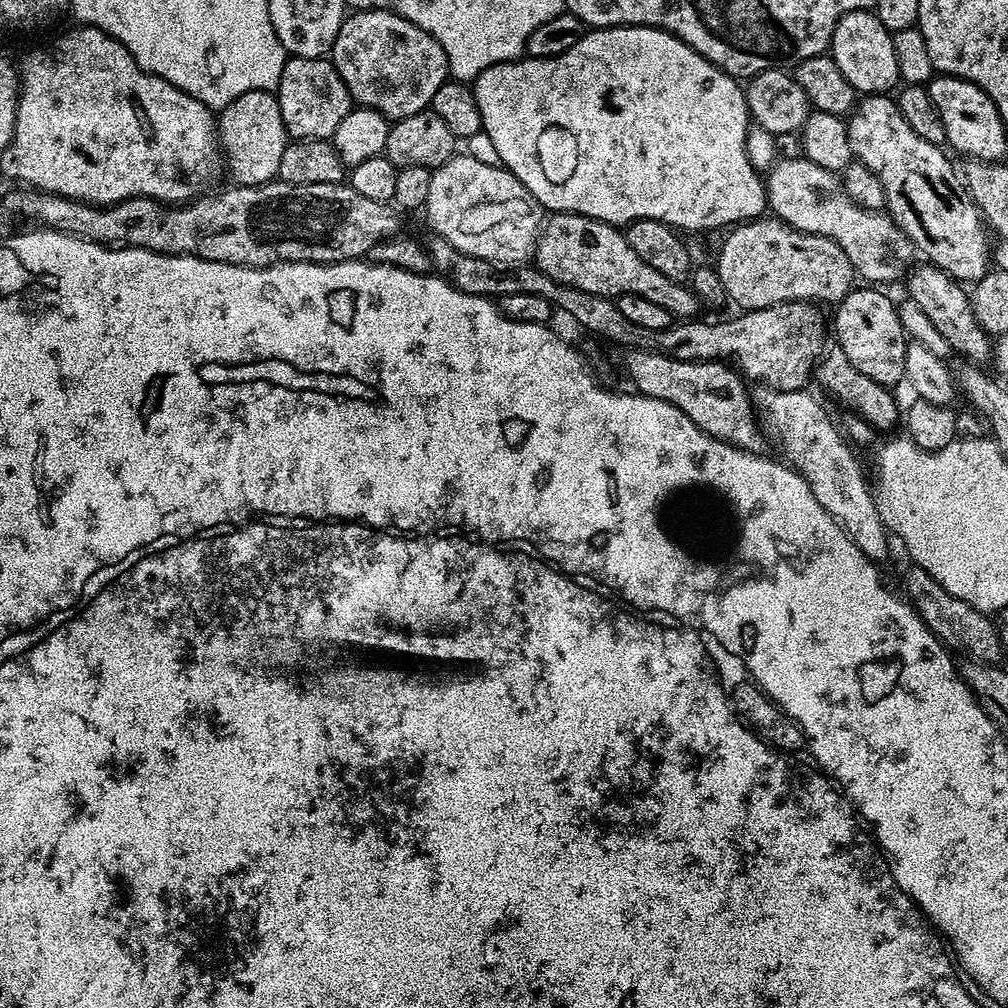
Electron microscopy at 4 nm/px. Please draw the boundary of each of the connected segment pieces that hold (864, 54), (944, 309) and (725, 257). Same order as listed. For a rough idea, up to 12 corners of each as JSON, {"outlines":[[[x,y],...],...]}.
{"outlines":[[[875,11],[843,16],[830,55],[857,93],[900,80]],[[934,264],[907,273],[918,304],[953,353],[991,361],[965,285]],[[763,216],[714,267],[743,311],[840,303],[855,283],[825,236]]]}

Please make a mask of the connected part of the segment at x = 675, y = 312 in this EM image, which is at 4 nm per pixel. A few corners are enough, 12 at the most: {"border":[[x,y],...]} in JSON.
{"border":[[558,212],[534,264],[595,296],[638,294],[680,322],[702,308],[687,283],[630,250],[619,227]]}

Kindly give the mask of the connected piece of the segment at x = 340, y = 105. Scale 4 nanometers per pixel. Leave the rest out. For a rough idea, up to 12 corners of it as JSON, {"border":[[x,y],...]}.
{"border":[[289,55],[274,89],[292,140],[327,140],[354,107],[328,58]]}

